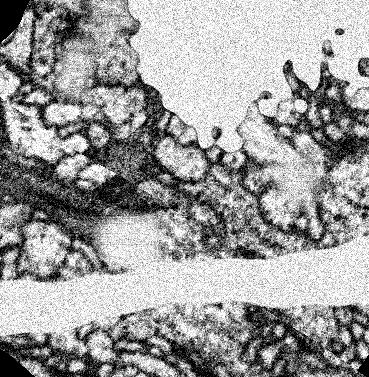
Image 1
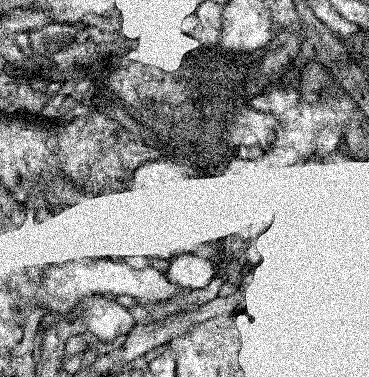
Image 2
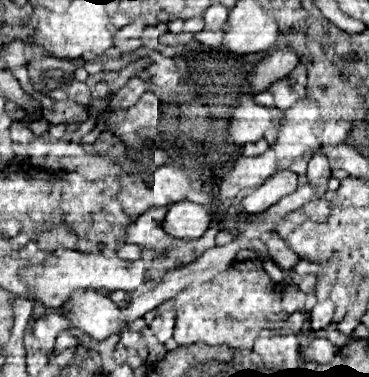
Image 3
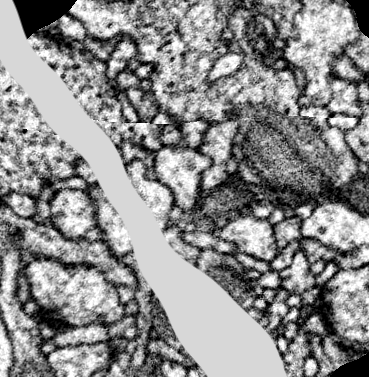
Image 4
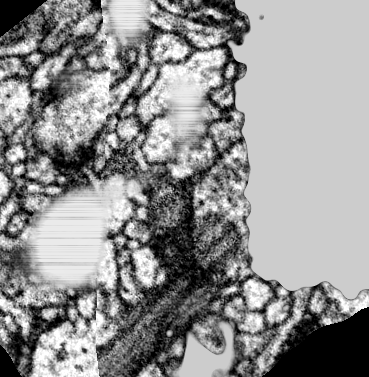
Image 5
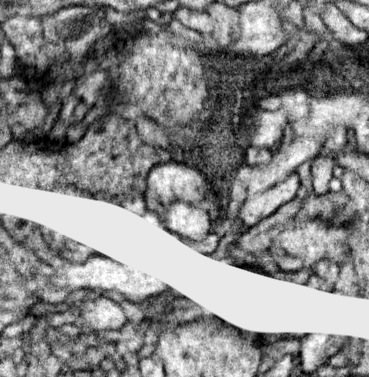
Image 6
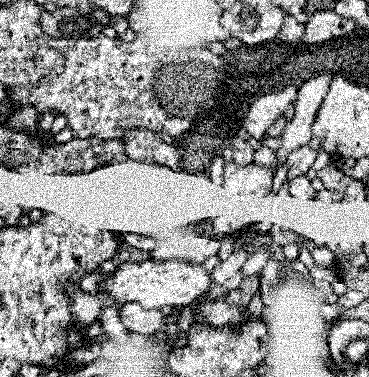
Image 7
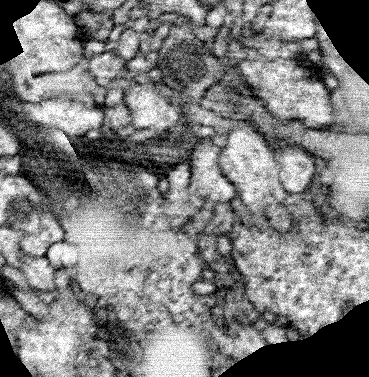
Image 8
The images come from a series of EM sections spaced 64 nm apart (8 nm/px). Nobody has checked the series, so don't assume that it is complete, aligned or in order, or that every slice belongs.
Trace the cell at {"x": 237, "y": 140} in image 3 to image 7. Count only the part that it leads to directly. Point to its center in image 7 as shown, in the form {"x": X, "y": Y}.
{"x": 266, "y": 111}

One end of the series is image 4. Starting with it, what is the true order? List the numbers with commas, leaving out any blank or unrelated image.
4, 8, 7, 5, 1, 6, 2, 3

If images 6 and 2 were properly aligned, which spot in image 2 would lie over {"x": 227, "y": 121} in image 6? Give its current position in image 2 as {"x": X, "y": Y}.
{"x": 220, "y": 119}

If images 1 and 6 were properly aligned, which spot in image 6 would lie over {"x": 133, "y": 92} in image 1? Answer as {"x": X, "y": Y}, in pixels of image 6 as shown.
{"x": 255, "y": 218}

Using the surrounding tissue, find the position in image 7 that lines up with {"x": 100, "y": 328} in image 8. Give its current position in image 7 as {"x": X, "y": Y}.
{"x": 107, "y": 16}

